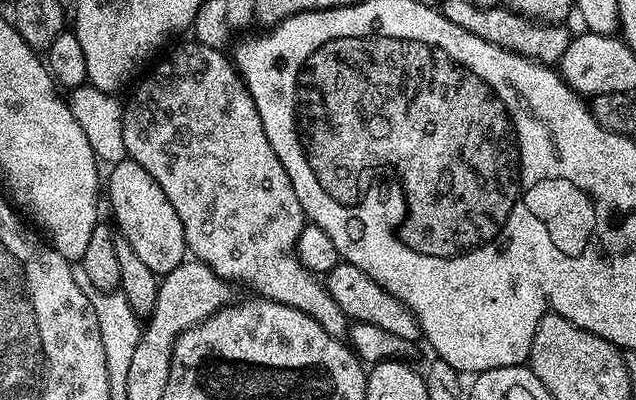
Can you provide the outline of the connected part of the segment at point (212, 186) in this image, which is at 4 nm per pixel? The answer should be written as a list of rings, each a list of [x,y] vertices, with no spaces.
[[[195,41],[184,43],[181,47],[176,47],[136,88],[132,91],[132,96],[123,104],[124,116],[122,117],[122,134],[125,141],[127,158],[133,159],[158,185],[162,185],[162,193],[166,193],[166,198],[170,200],[170,205],[174,205],[174,213],[178,213],[178,221],[182,221],[182,233],[186,237],[188,246],[187,254],[193,259],[202,261],[218,273],[218,277],[231,281],[233,284],[241,285],[245,283],[248,287],[253,287],[257,296],[273,299],[282,305],[290,305],[294,309],[302,309],[314,321],[320,323],[322,329],[340,343],[348,338],[348,328],[350,320],[345,315],[344,310],[334,301],[334,297],[328,291],[327,286],[311,271],[305,269],[302,261],[298,261],[296,256],[296,242],[298,233],[302,233],[305,225],[304,210],[302,205],[298,205],[298,196],[294,193],[294,185],[290,185],[290,177],[286,177],[286,169],[282,169],[282,161],[278,161],[278,153],[274,153],[274,145],[270,145],[270,137],[266,137],[266,129],[262,129],[262,117],[258,117],[258,109],[254,105],[254,97],[250,97],[248,86],[244,84],[240,77],[240,72],[236,70],[233,60],[224,56],[225,52],[218,47],[202,45]]]

